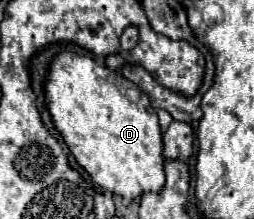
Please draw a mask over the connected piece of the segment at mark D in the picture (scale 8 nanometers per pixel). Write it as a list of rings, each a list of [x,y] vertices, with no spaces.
[[[63,51],[51,63],[49,81],[45,85],[45,91],[47,91],[49,113],[53,117],[55,127],[61,131],[77,163],[91,175],[91,179],[97,185],[129,201],[139,197],[141,193],[163,189],[165,157],[163,157],[163,139],[161,139],[157,111],[153,109],[149,97],[135,83],[125,79],[119,71],[111,71],[99,65],[89,55]]]

